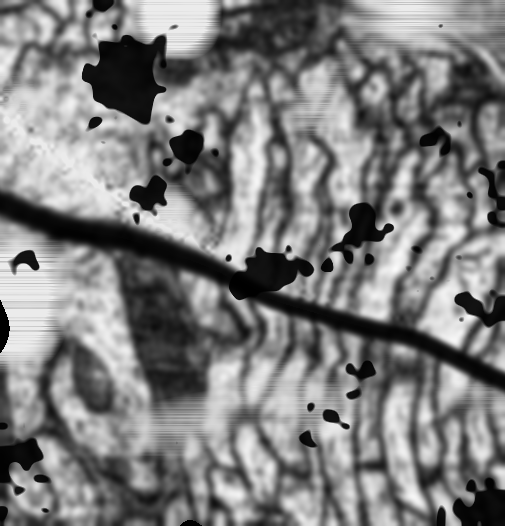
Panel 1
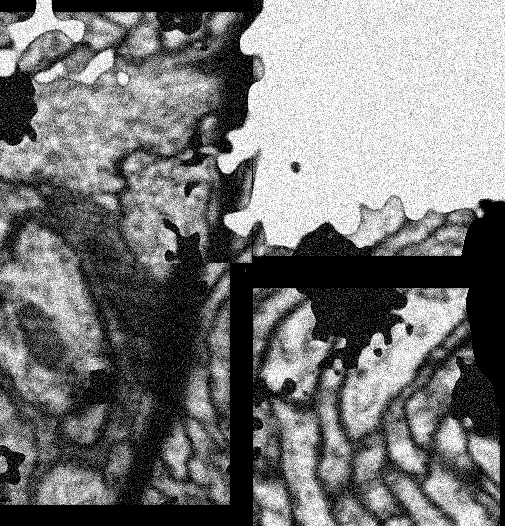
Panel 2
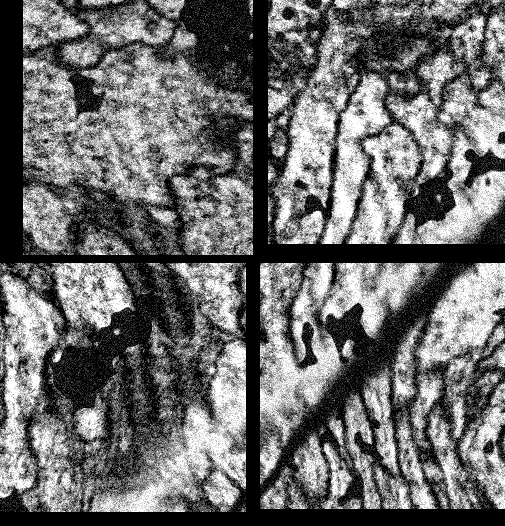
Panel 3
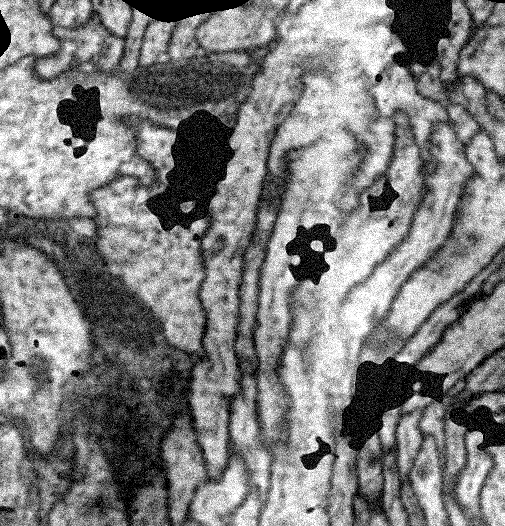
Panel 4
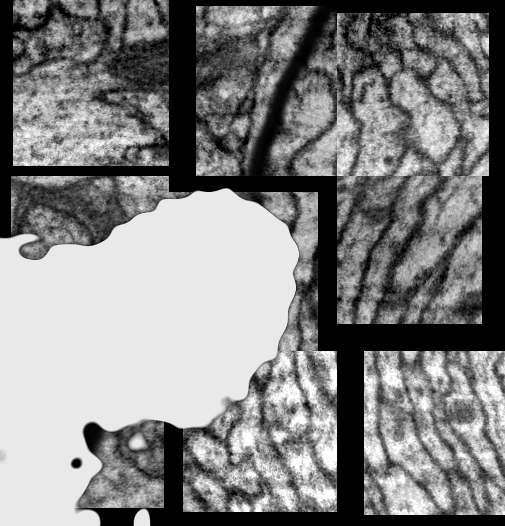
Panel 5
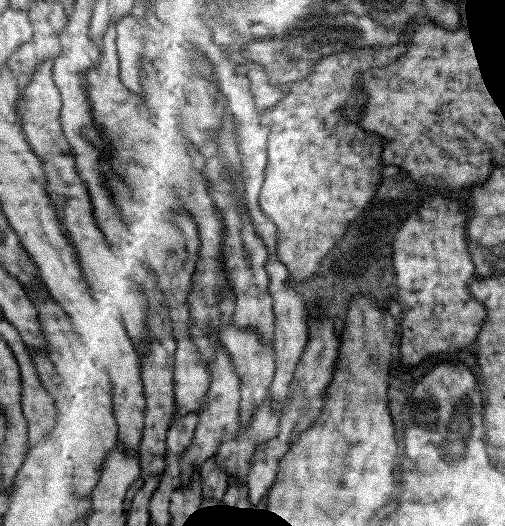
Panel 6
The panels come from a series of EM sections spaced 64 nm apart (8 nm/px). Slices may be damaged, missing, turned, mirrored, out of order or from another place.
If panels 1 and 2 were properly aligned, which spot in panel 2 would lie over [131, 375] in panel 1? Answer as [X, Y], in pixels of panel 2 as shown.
[96, 349]

